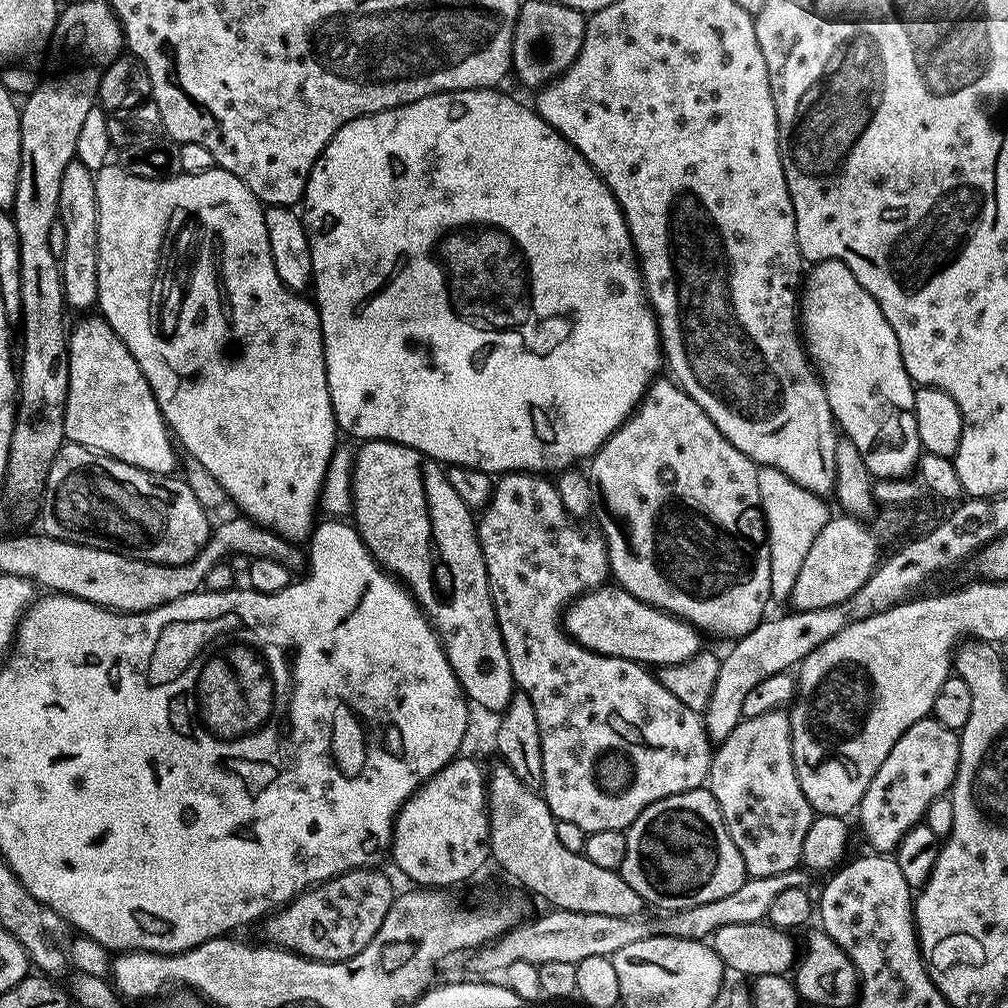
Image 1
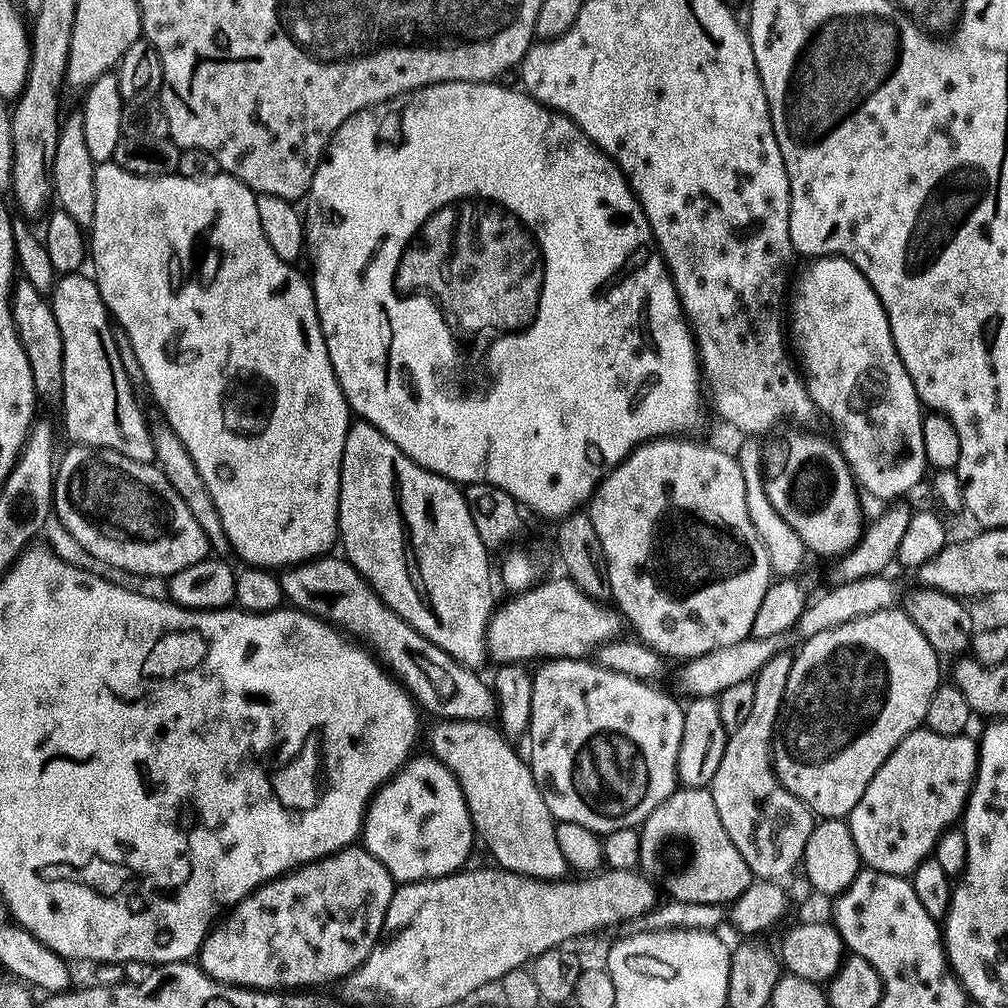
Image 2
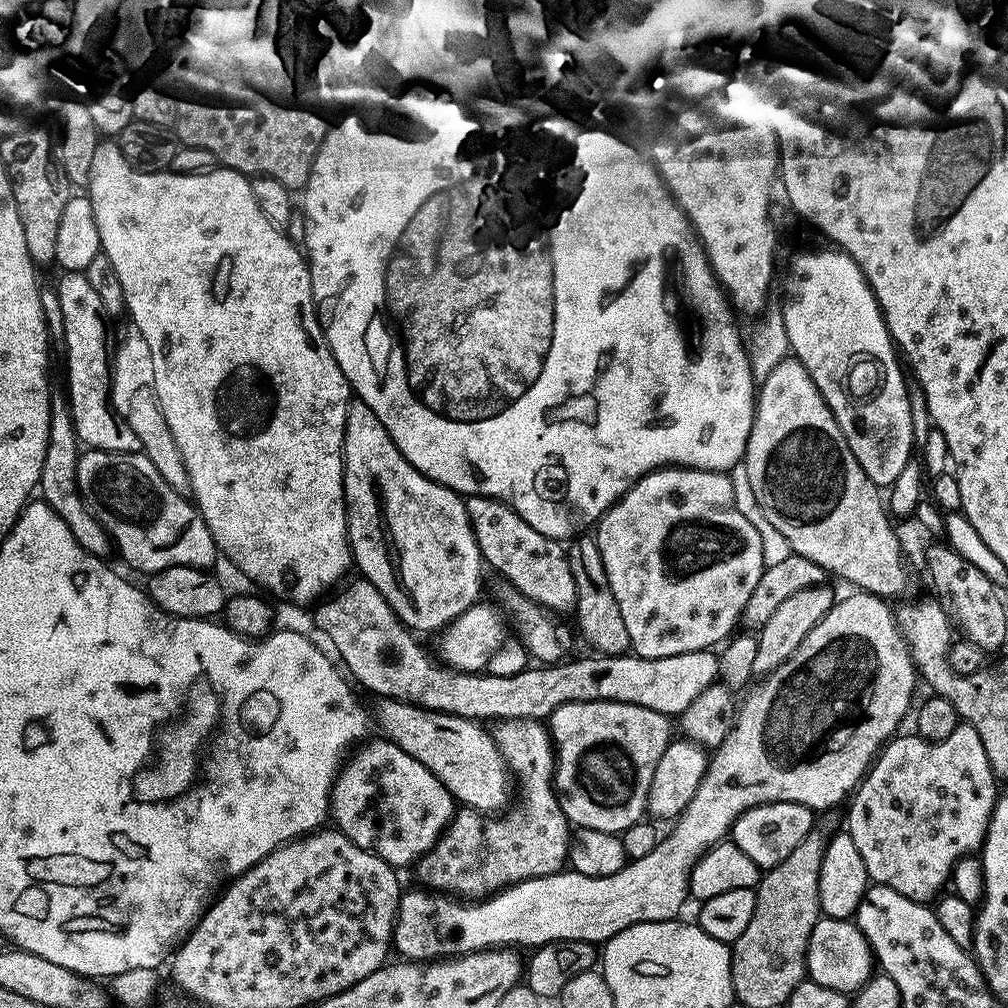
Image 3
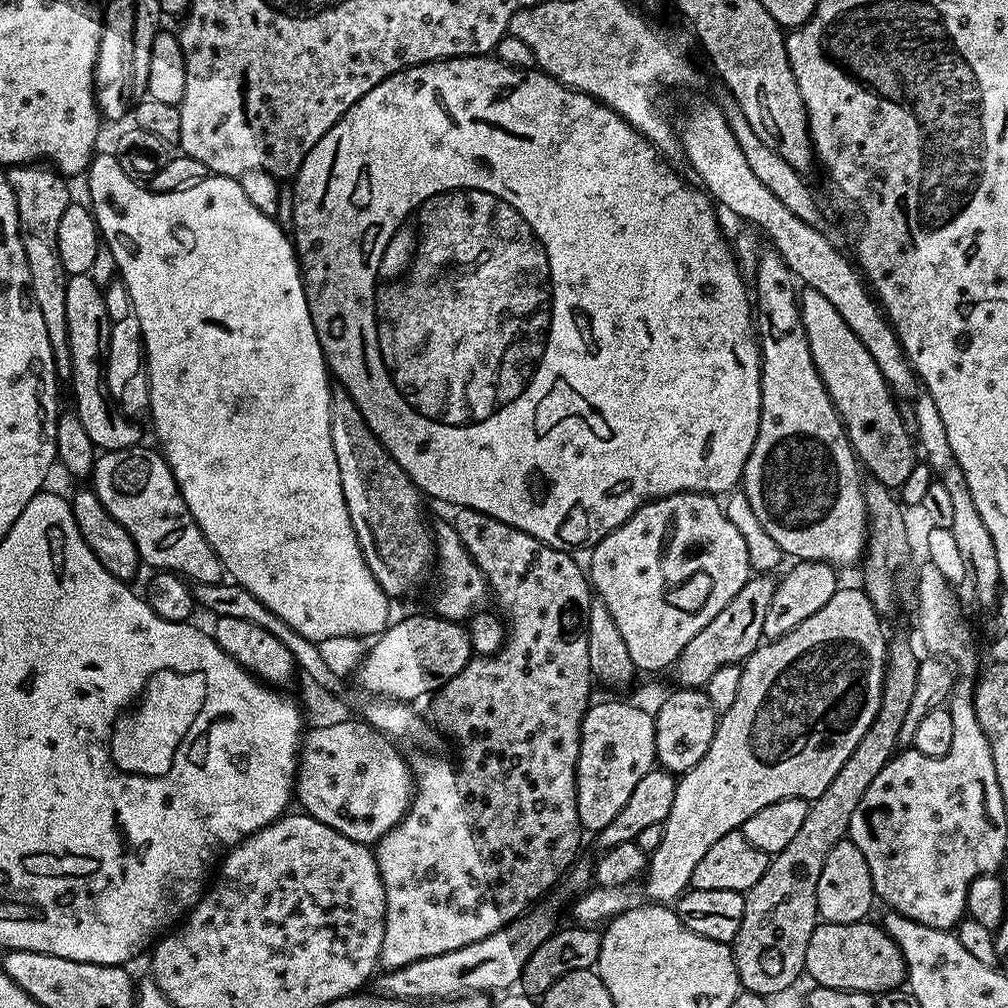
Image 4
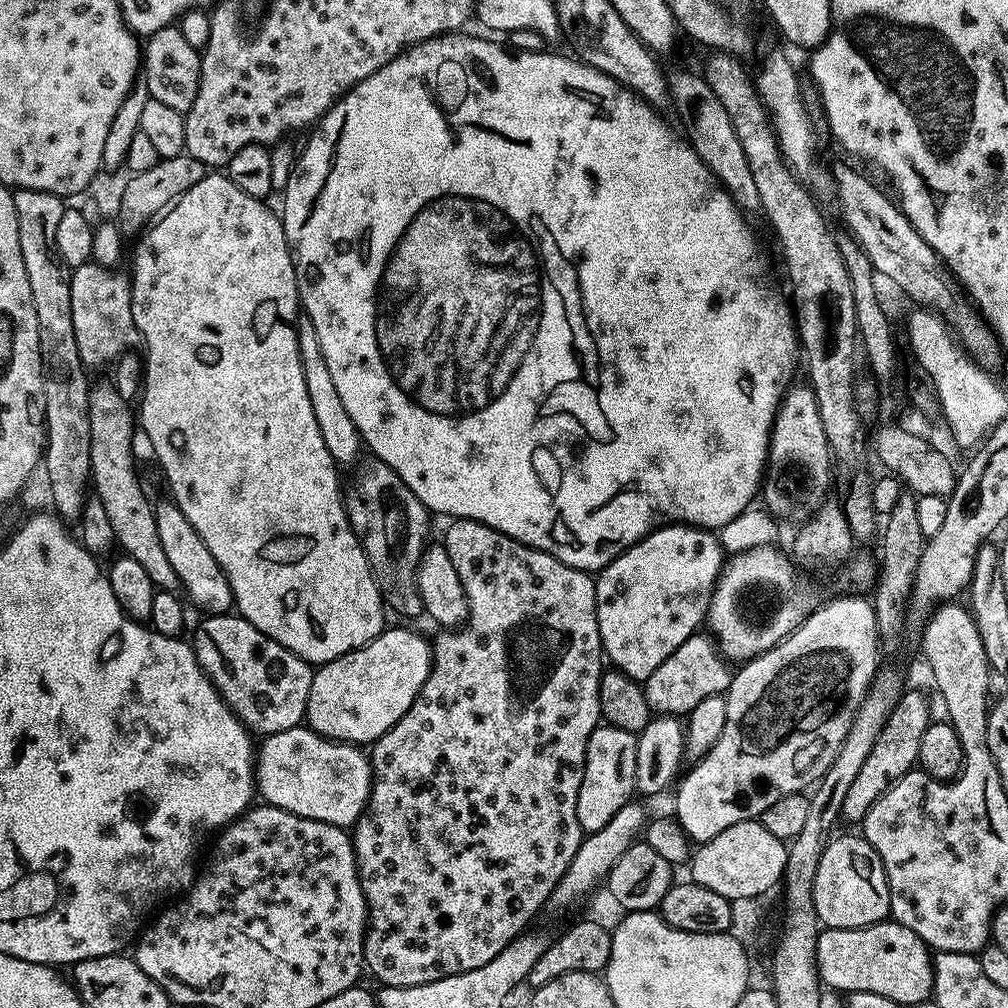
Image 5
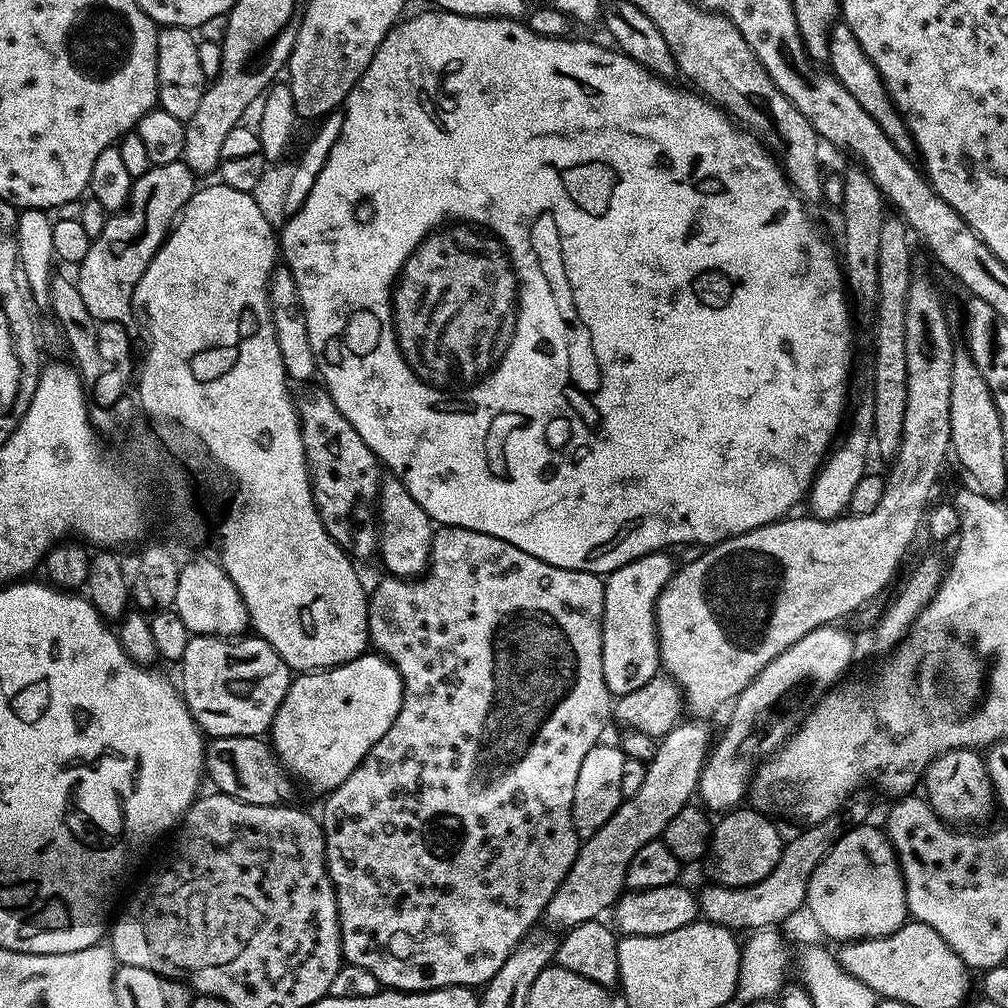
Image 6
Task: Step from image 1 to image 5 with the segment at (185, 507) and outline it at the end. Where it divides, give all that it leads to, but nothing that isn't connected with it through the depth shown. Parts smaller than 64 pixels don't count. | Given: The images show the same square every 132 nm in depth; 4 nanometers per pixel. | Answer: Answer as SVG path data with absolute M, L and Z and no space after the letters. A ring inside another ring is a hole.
M174 502L155 505L156 525L158 526L158 538L162 538L162 550L166 550L166 558L170 558L170 565L174 573L180 579L180 587L184 592L188 591L187 599L197 604L204 614L224 614L233 607L232 587L228 576L222 570L222 566L210 554L206 542L190 526L186 514Z

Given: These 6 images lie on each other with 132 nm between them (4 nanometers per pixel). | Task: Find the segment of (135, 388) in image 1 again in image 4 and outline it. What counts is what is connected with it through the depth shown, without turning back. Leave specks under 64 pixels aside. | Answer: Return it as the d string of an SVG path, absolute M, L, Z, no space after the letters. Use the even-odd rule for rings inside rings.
M69 275L66 286L66 326L68 327L68 345L72 359L72 396L76 399L74 411L82 422L82 427L89 435L90 442L97 449L105 452L134 448L141 443L140 432L135 428L133 421L120 411L119 407L110 399L108 384L105 380L105 360L110 346L111 320L107 316L106 302L102 288L87 275Z

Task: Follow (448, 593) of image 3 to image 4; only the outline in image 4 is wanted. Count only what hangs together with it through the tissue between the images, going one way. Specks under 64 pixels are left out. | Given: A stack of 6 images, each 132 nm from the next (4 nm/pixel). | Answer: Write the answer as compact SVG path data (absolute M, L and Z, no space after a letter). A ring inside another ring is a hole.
M342 386L333 387L332 397L330 398L330 442L334 442L334 458L338 458L338 470L340 471L340 477L342 478L342 494L346 498L346 506L348 507L348 513L350 514L350 522L354 526L356 531L356 537L360 543L360 549L362 554L366 558L366 566L370 566L370 570L374 574L374 578L378 582L378 586L389 598L396 598L396 596L404 596L420 579L424 576L424 571L429 571L430 565L434 560L433 549L433 533L430 531L430 524L424 521L424 508L420 505L422 501L422 493L419 488L416 487L416 483L412 481L410 477L402 470L402 466L398 466L398 462L394 462L394 458L387 450L380 444L379 438L375 436L370 430L370 426L362 418L362 414L358 410L358 406L354 402L354 398L349 392Z

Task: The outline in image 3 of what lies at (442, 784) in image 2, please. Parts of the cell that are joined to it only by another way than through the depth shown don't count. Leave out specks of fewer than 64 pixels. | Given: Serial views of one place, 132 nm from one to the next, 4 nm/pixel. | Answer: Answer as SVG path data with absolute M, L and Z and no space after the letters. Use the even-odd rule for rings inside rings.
M369 739L361 743L343 761L340 772L332 784L330 816L333 821L336 819L334 824L339 831L349 836L367 852L374 853L393 866L401 866L400 864L412 866L436 845L436 839L452 821L454 801L446 786L442 786L442 782L438 782L438 778L434 778L434 774L426 770L426 766L422 766L418 758L406 754L406 750L402 750L390 739L379 739Z

